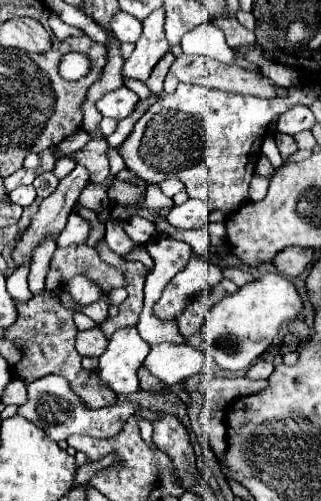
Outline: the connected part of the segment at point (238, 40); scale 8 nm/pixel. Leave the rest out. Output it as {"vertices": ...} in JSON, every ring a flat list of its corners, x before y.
{"vertices":[[235,18,210,19,209,22,223,31,226,42,231,48,252,44,256,41,254,32,245,28]]}

